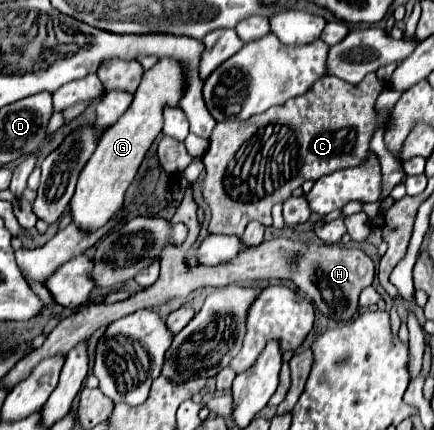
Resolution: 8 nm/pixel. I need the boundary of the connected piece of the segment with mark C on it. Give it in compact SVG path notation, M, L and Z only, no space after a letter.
M368 74L368 78L364 78L360 84L348 84L336 76L326 76L316 82L308 94L296 96L282 106L272 106L256 118L216 124L210 136L210 148L202 158L206 166L204 198L212 210L210 232L240 236L244 234L244 228L250 220L258 220L264 226L270 226L272 206L284 202L292 190L302 186L304 180L318 180L320 176L334 170L360 164L370 150L368 140L374 126L378 124L374 102L382 88L384 84L376 78L376 74Z

